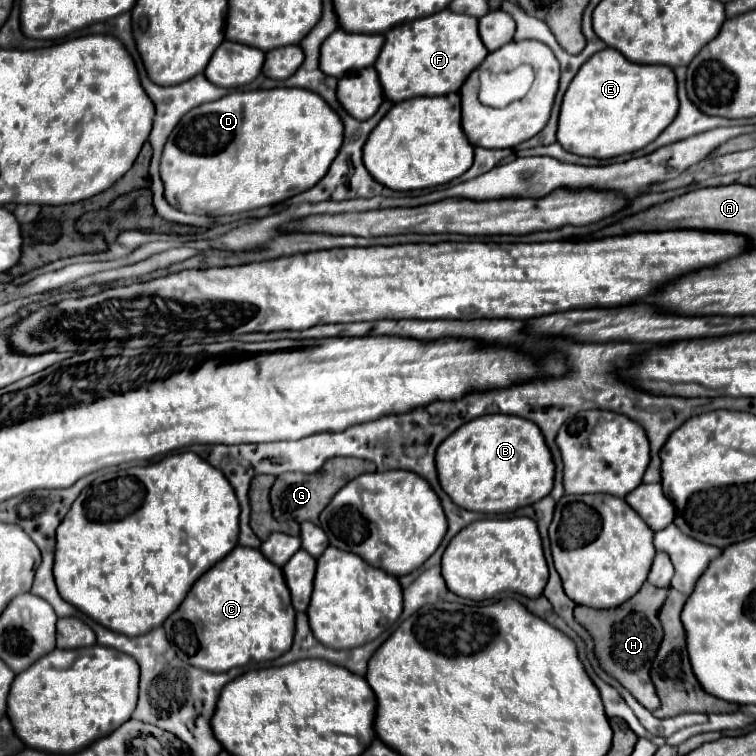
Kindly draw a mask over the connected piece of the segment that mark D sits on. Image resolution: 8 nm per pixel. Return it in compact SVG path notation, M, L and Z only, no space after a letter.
M277 87L229 93L189 111L169 135L161 157L165 197L183 213L209 217L283 203L323 179L339 143L343 123L313 91Z

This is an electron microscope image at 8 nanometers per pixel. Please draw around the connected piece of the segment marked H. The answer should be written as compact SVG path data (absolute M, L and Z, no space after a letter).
M645 583L635 597L625 601L623 605L615 609L591 609L585 605L575 607L575 619L593 635L595 639L595 655L601 663L601 667L615 677L635 699L647 707L649 711L655 711L659 707L659 697L655 693L655 687L649 677L651 663L659 651L659 643L663 641L663 627L659 623L659 609L663 607L667 599L669 587L655 587L651 583Z

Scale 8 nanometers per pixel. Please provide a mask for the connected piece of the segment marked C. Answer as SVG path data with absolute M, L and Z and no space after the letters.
M237 545L235 551L195 581L185 601L173 615L167 617L163 627L169 643L175 647L175 653L203 671L223 673L233 667L277 659L291 649L295 635L295 609L291 607L291 595L283 579L283 569L275 567L265 555L261 555L259 549Z

